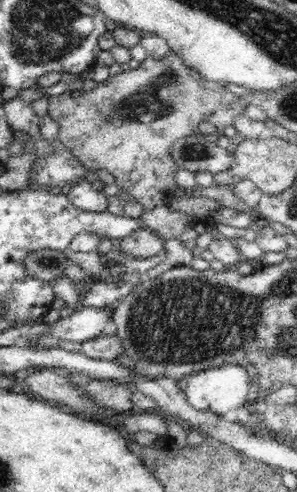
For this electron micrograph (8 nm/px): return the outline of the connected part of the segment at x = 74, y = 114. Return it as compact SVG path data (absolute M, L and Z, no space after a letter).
M169 51L166 57L162 59L152 59L147 57L145 61L141 63L138 69L130 70L127 72L117 73L117 75L111 75L106 81L98 83L97 87L92 91L66 91L61 95L49 97L49 111L48 115L59 125L58 140L76 157L76 160L88 170L92 170L93 173L100 169L105 169L109 174L115 178L115 185L120 187L124 193L127 193L139 202L144 210L149 211L154 207L160 205L168 205L169 199L174 197L174 194L178 192L179 185L175 181L175 175L179 171L177 162L170 156L170 147L177 141L177 139L183 139L184 137L199 134L204 138L215 142L221 135L224 134L224 129L233 124L233 121L240 116L244 115L245 109L248 106L248 101L244 97L238 97L225 89L225 84L221 82L213 82L203 78L195 69L188 67L180 58L177 53Z

